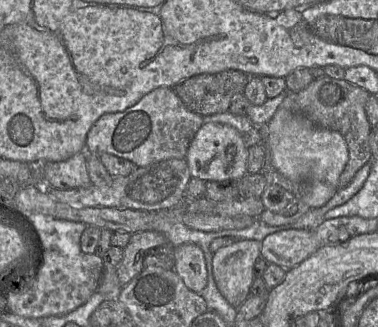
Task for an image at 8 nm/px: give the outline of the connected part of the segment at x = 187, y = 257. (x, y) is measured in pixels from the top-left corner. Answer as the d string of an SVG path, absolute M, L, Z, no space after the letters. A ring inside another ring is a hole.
M193 243L175 247L174 270L188 289L200 294L207 285L207 268L202 249Z

